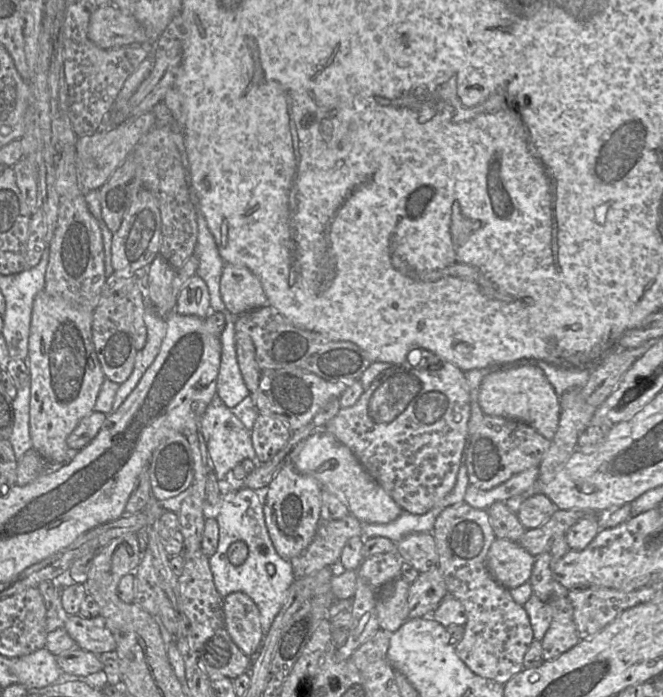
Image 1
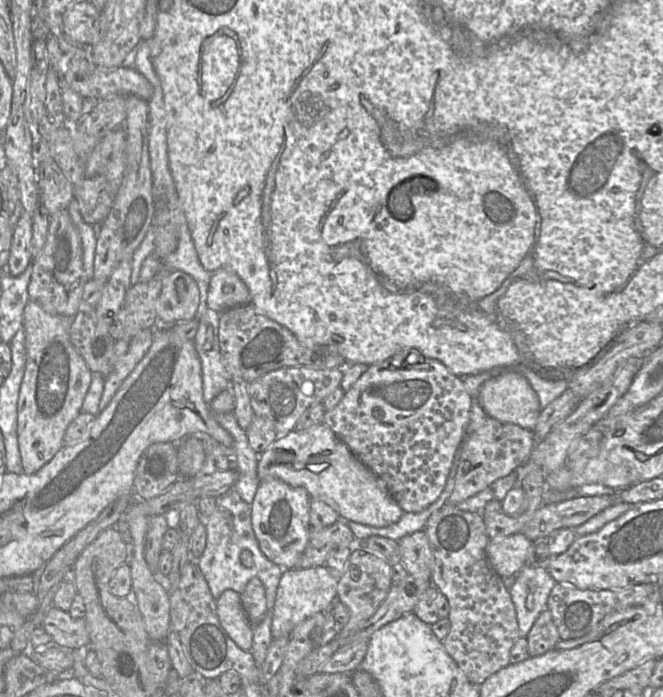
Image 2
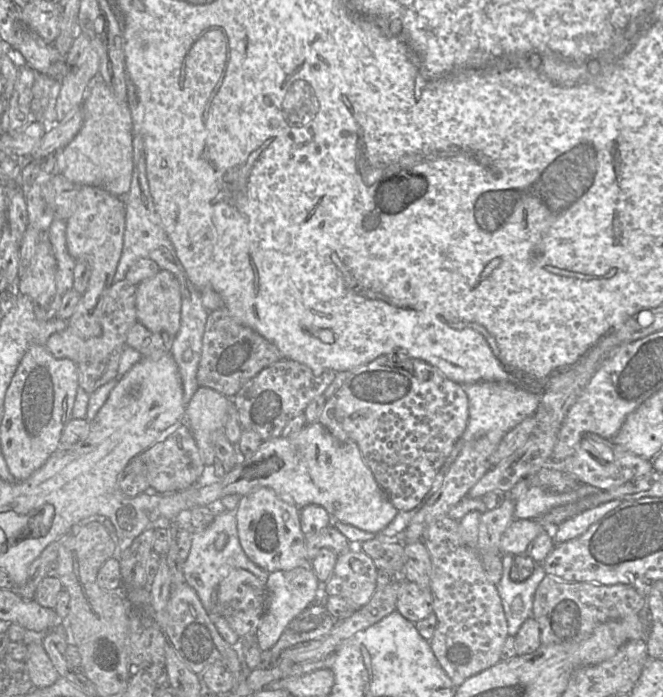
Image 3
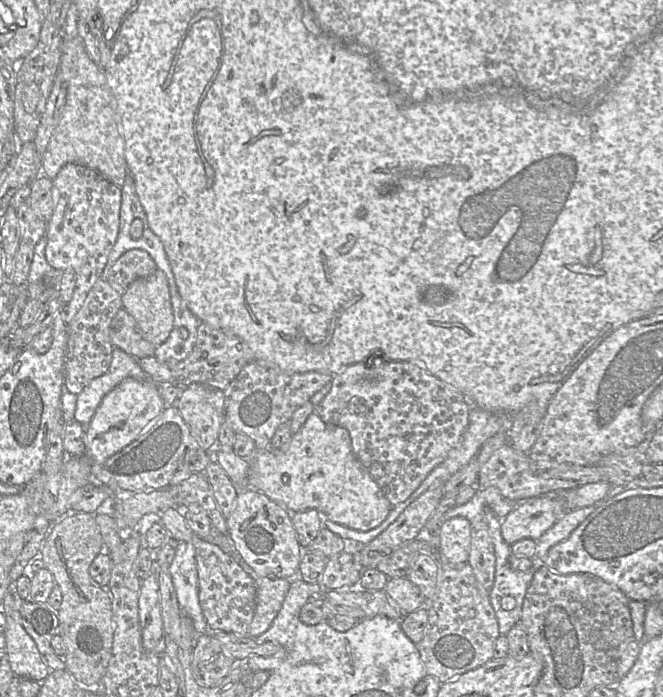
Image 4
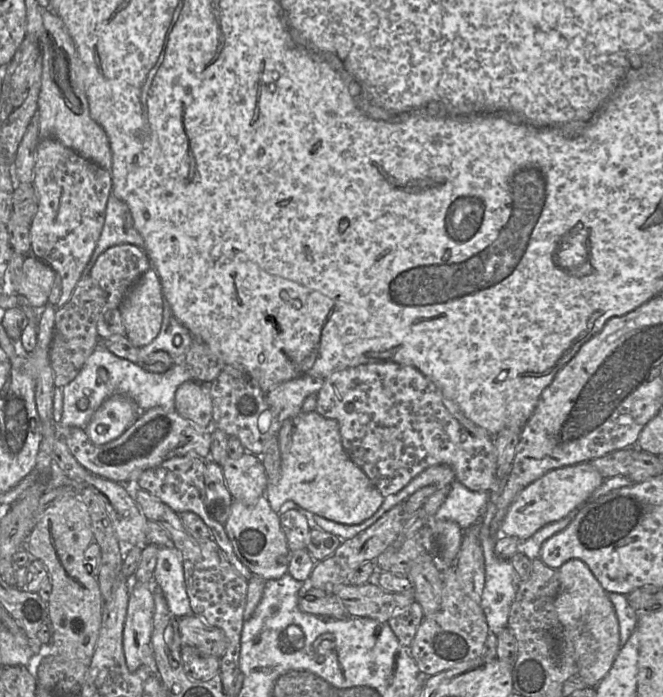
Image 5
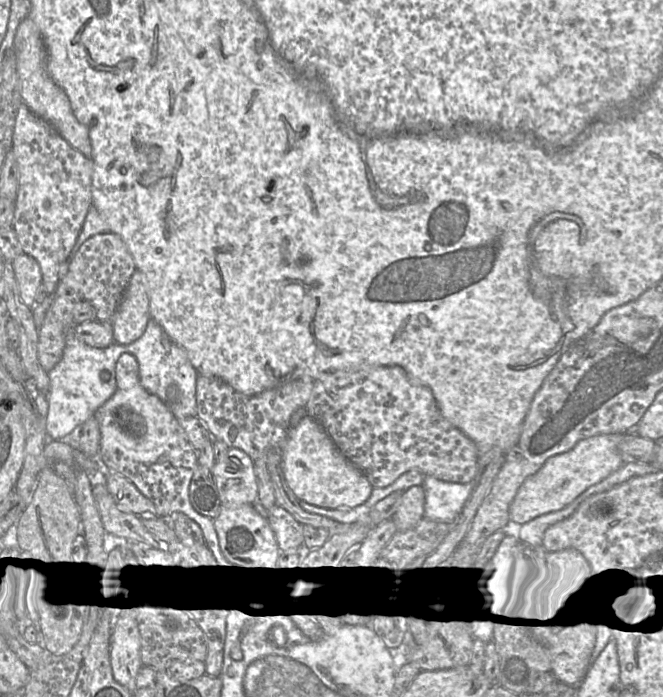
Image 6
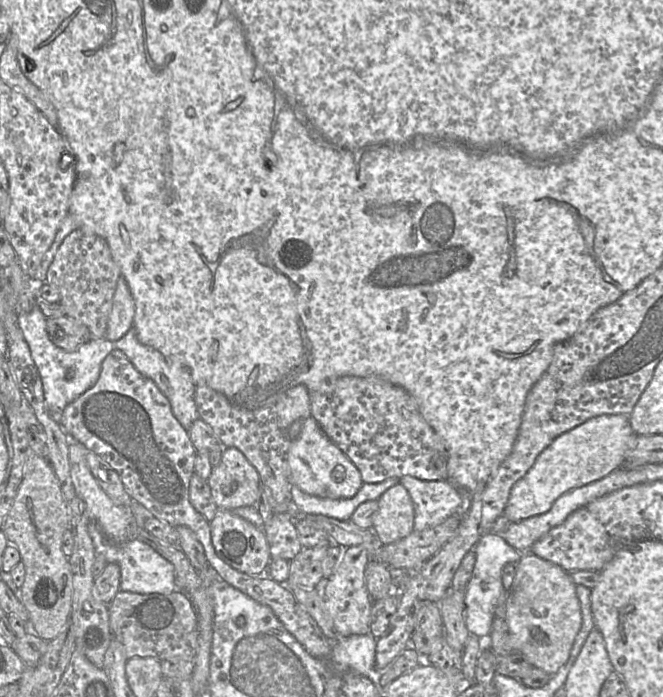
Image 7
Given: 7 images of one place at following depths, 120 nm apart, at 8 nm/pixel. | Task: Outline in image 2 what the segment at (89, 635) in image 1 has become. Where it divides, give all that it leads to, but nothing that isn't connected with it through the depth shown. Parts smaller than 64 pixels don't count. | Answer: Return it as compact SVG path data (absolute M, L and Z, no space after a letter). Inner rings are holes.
M51 607L47 612L41 627L52 637L52 643L61 647L78 649L90 643L86 622L83 618L74 618L68 612Z

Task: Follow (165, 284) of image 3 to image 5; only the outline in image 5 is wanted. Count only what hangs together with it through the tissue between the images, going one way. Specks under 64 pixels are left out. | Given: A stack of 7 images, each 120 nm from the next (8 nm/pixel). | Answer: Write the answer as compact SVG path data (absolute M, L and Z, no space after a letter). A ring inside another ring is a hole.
M151 267L127 290L119 306L126 337L134 346L146 346L158 336L164 302L159 275Z

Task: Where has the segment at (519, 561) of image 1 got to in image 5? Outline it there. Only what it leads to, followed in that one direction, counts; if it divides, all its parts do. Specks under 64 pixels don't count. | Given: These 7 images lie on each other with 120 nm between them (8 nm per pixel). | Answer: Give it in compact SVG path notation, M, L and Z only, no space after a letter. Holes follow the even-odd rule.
M590 462L557 468L544 474L516 496L500 525L500 534L524 541L547 524L557 522L587 500L605 479Z

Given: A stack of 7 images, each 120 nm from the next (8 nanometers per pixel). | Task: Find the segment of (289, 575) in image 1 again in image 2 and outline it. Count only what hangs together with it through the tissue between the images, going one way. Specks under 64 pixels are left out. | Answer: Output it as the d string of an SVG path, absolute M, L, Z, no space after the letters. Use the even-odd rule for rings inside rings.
M232 492L224 495L222 498L216 498L216 501L216 510L210 517L200 516L200 523L206 527L207 539L203 554L197 559L198 566L215 599L219 598L225 590L233 590L238 594L242 593L252 578L259 579L263 584L267 611L264 618L254 626L253 642L249 651L258 669L265 661L268 647L272 641L272 613L279 581L283 572L289 569L283 569L271 562L261 552L251 526L249 504L240 501Z

